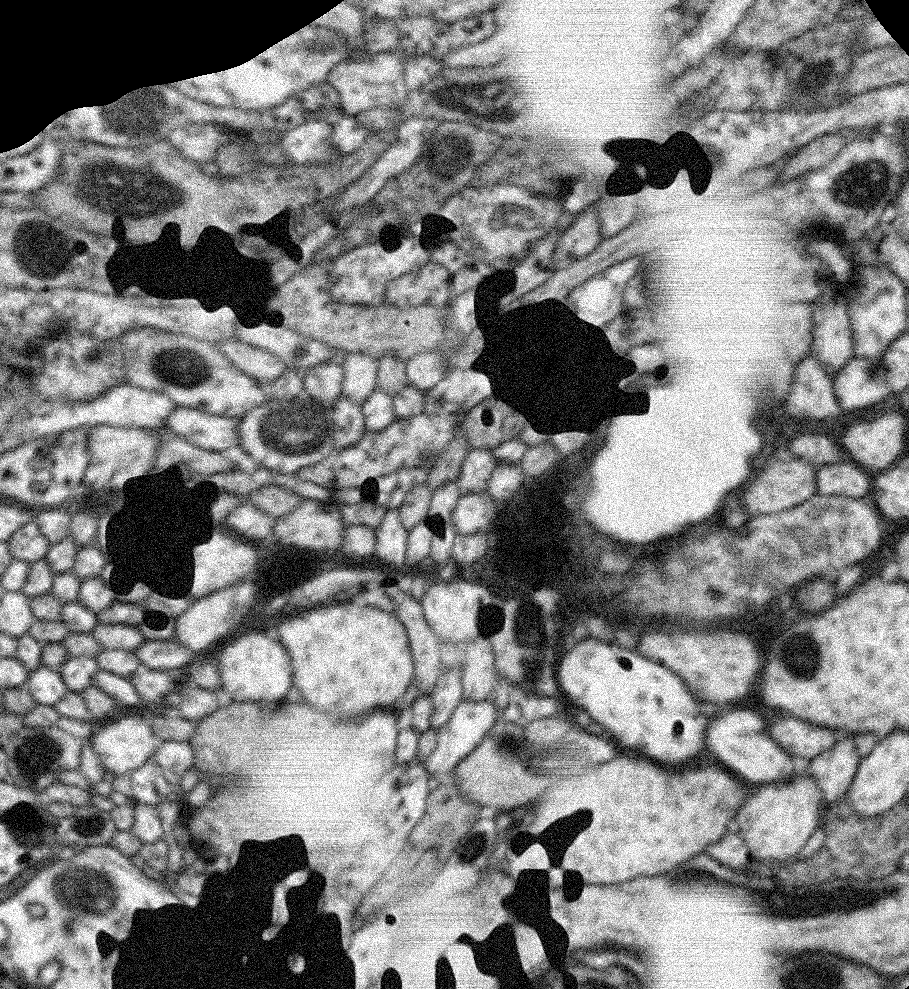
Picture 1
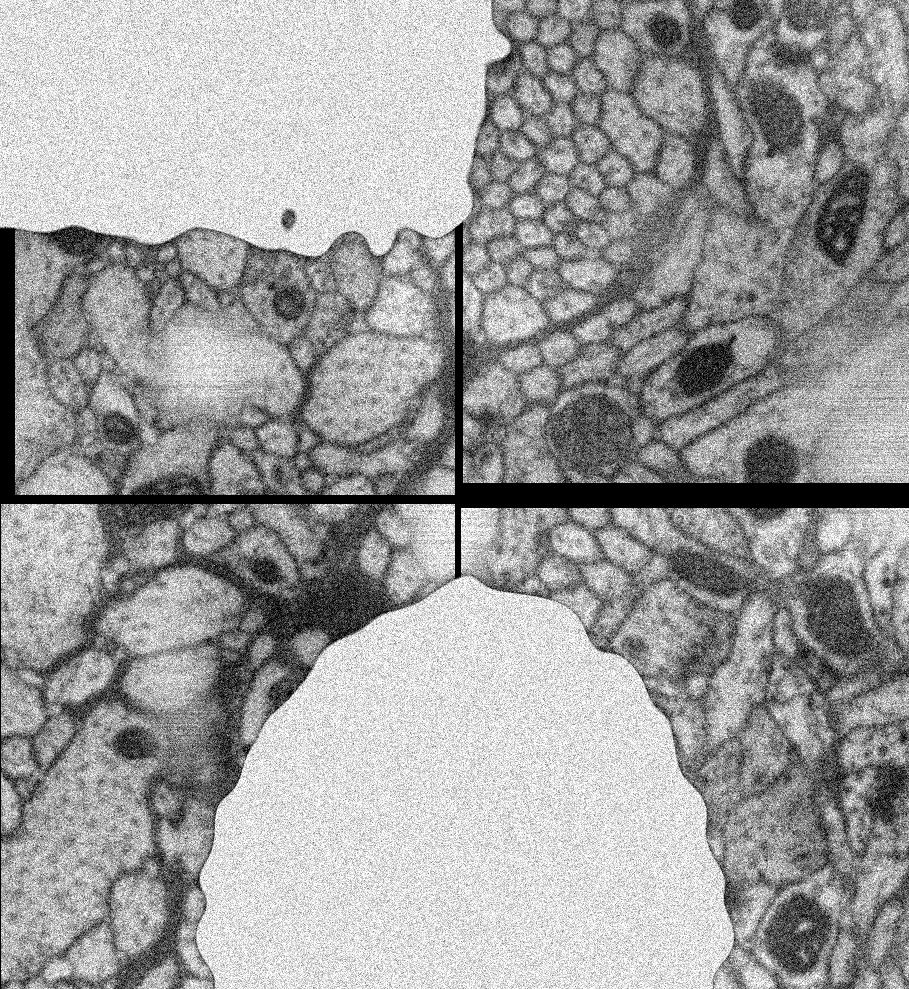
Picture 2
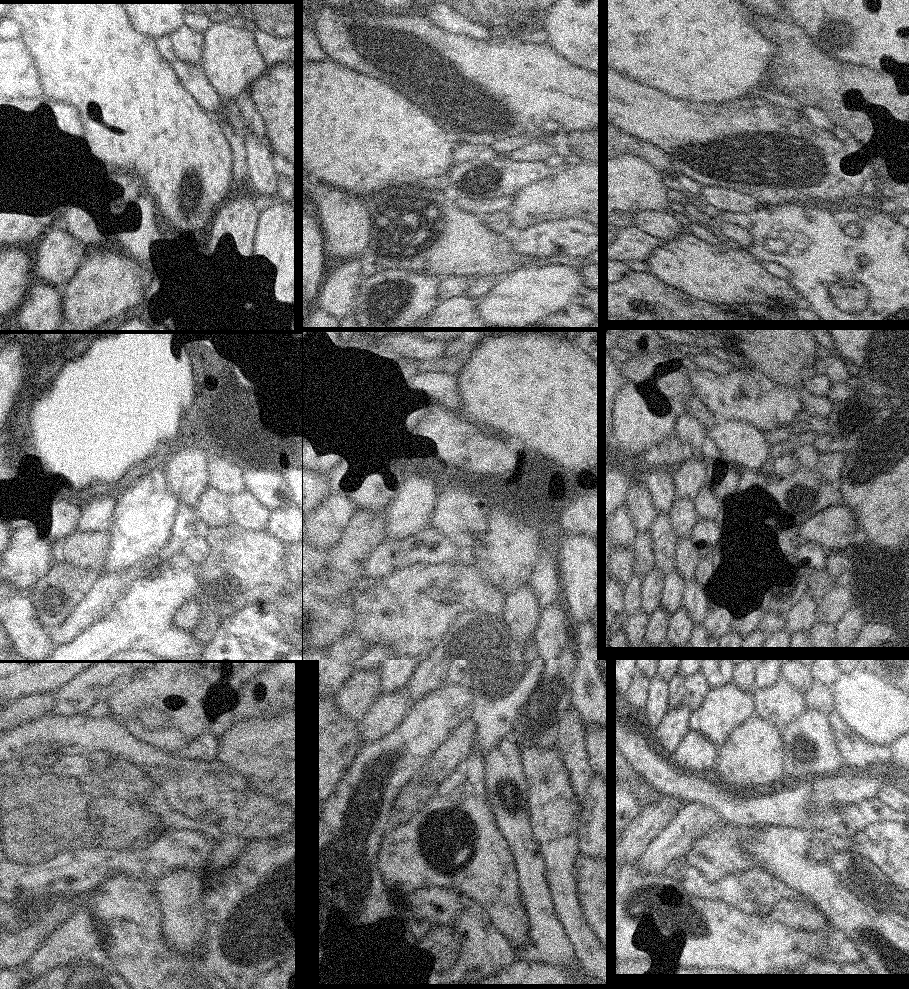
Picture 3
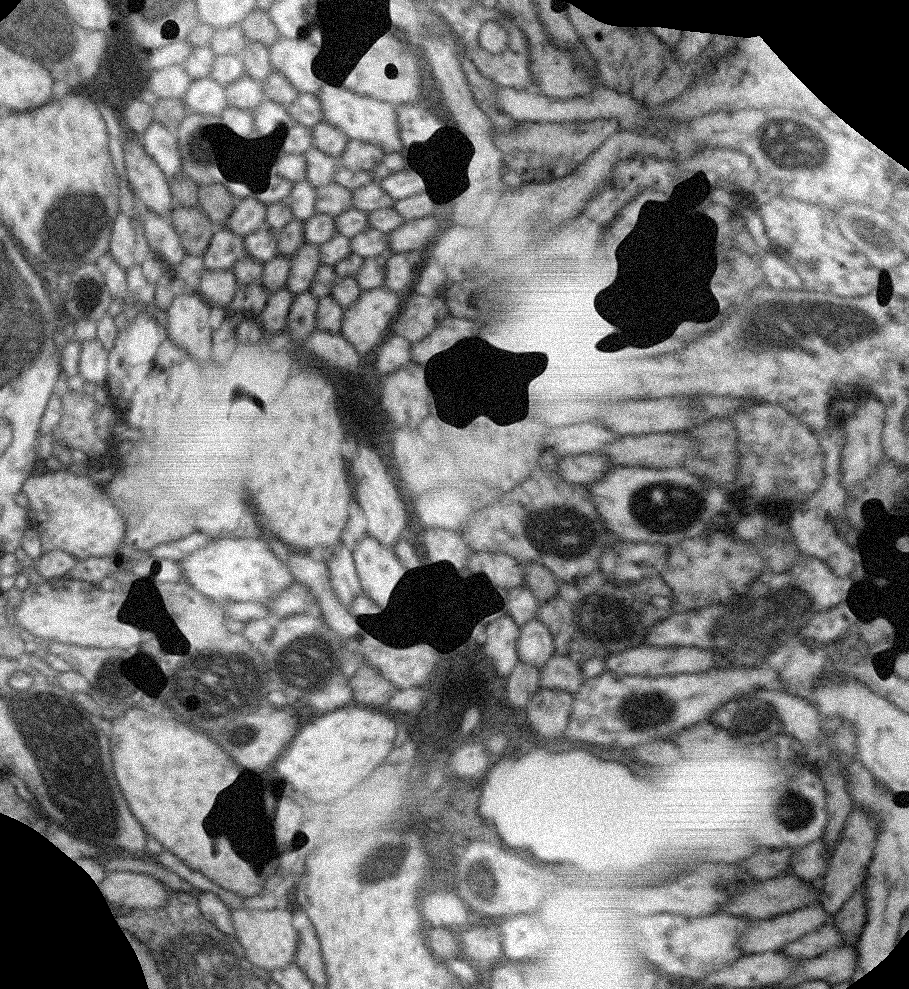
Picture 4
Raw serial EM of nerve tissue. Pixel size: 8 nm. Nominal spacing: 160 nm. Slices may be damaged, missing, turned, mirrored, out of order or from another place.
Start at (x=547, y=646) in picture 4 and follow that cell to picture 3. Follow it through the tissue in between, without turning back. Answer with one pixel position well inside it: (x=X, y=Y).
(x=246, y=511)

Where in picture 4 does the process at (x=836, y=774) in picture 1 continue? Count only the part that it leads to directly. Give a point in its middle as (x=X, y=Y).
(x=294, y=982)

